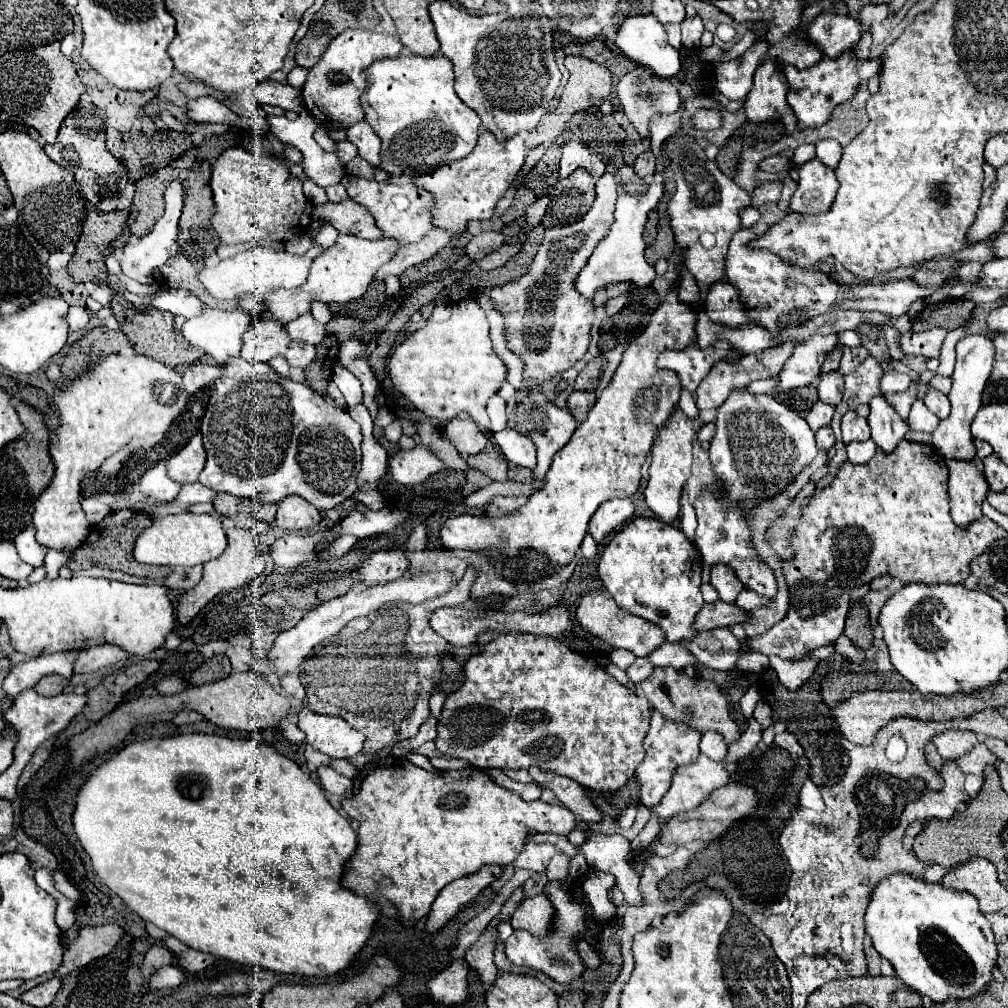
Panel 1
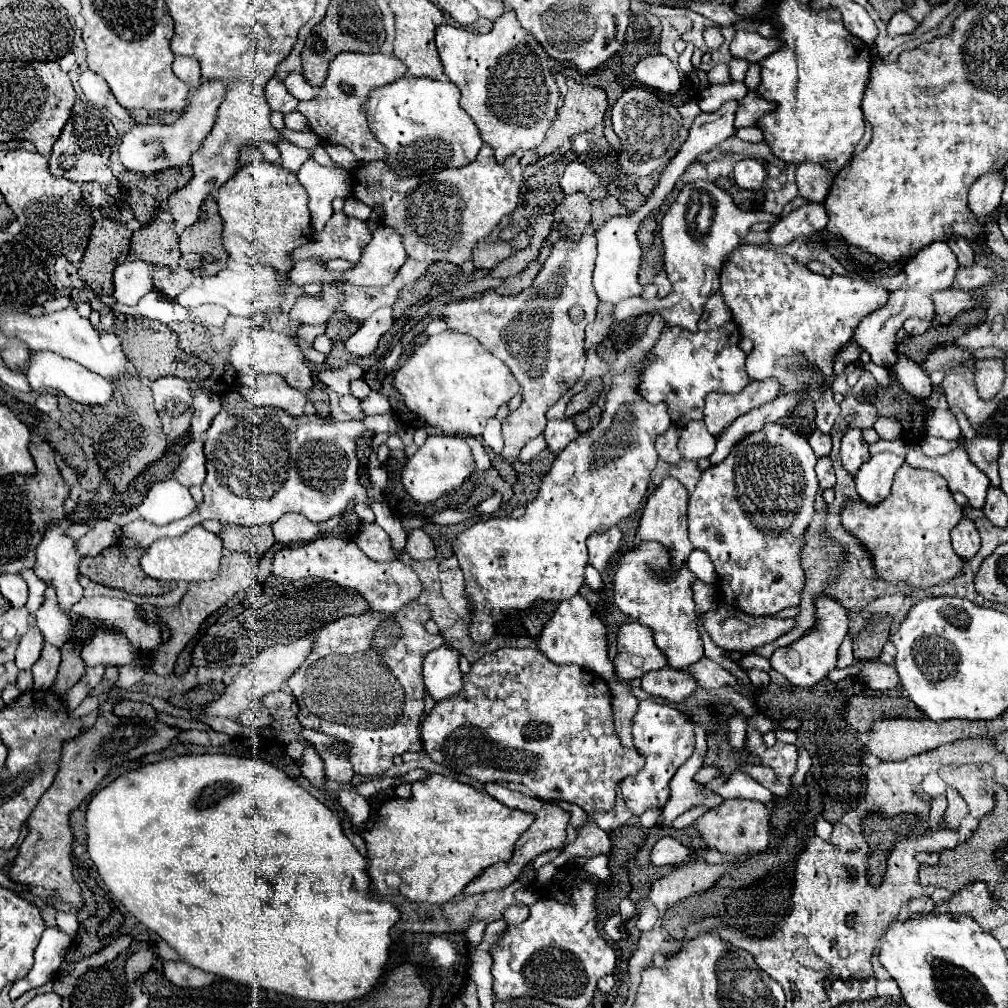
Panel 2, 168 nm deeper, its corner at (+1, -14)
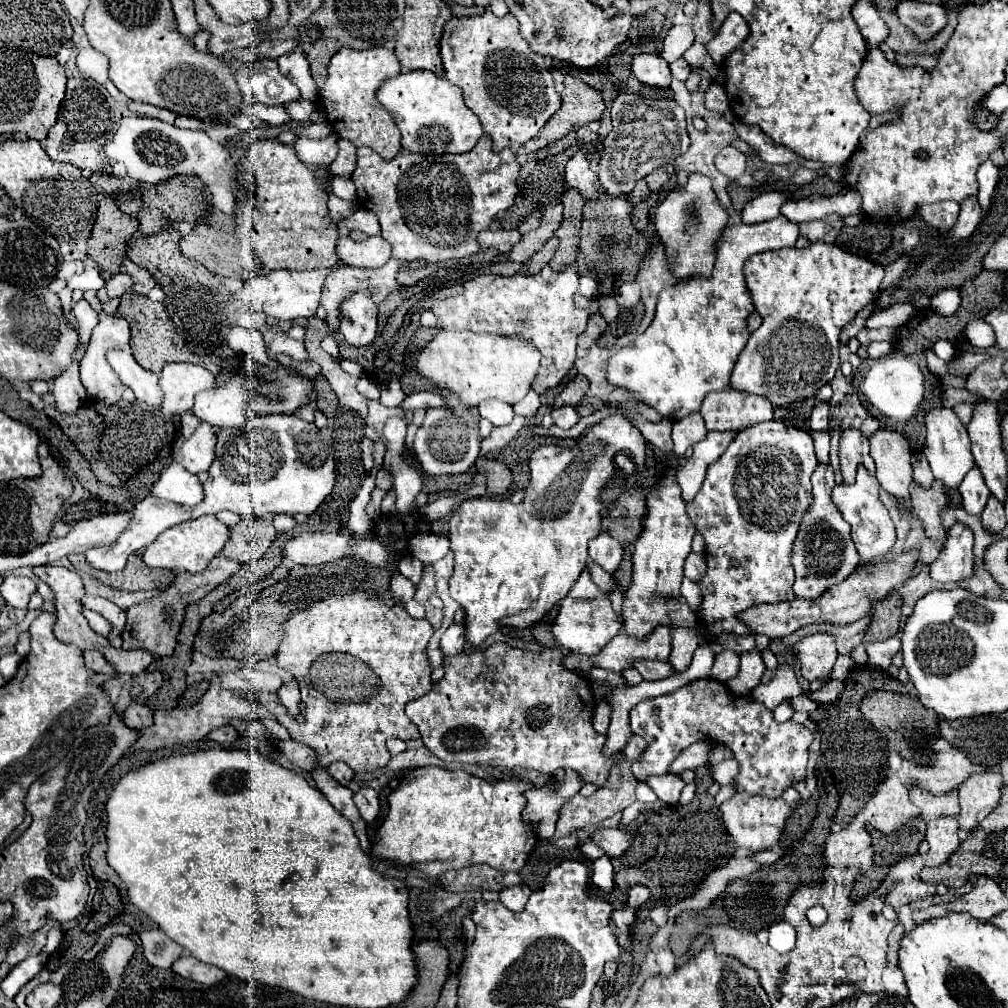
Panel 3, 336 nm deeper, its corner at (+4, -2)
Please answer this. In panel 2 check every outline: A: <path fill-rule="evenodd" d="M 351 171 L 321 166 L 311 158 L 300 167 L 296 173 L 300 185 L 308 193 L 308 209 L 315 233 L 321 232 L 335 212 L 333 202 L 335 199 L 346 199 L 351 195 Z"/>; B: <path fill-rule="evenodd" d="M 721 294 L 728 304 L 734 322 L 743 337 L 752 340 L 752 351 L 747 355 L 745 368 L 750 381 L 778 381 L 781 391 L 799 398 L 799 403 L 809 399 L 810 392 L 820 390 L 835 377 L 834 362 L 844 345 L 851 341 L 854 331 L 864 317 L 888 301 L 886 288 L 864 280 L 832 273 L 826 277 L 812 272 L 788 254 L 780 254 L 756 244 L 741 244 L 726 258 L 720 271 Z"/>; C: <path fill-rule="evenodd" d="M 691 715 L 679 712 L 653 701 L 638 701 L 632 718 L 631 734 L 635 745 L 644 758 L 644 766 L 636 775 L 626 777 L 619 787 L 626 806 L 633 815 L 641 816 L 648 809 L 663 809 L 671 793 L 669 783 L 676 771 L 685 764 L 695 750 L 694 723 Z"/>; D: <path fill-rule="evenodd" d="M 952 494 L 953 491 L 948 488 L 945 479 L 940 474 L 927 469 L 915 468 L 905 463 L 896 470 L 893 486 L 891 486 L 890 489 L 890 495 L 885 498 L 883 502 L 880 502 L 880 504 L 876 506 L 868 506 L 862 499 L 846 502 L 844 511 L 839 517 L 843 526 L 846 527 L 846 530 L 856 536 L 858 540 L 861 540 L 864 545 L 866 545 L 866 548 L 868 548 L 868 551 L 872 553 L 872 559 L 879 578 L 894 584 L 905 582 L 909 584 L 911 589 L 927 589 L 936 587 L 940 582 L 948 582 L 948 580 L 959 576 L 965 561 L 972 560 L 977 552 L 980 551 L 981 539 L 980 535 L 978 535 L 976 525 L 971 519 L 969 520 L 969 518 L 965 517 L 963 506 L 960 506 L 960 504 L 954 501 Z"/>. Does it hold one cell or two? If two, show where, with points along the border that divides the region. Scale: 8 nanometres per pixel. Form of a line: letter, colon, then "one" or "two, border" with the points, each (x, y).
A: one
B: one
C: one
D: two, border (964, 516), (950, 531), (952, 549), (964, 561)

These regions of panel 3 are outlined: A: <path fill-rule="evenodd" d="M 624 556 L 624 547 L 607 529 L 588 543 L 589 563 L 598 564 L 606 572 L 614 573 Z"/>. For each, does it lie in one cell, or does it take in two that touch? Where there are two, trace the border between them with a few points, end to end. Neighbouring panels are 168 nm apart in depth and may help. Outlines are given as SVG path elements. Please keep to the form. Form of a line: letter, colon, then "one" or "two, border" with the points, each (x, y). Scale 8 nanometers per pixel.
A: one

